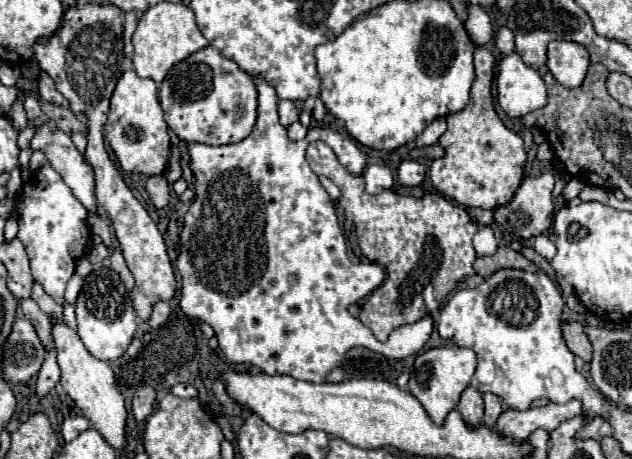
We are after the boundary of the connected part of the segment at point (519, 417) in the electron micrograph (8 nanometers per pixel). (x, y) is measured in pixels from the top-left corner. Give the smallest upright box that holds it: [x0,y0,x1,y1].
[494,400,582,442]

